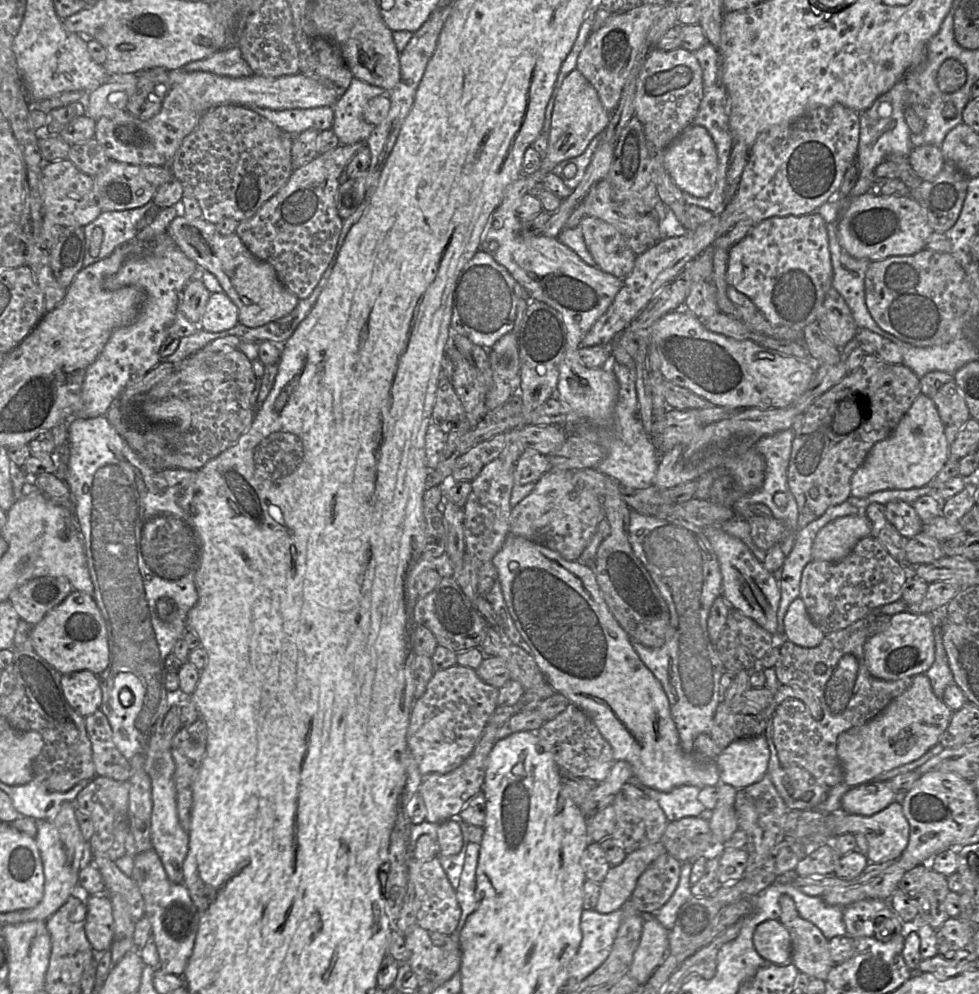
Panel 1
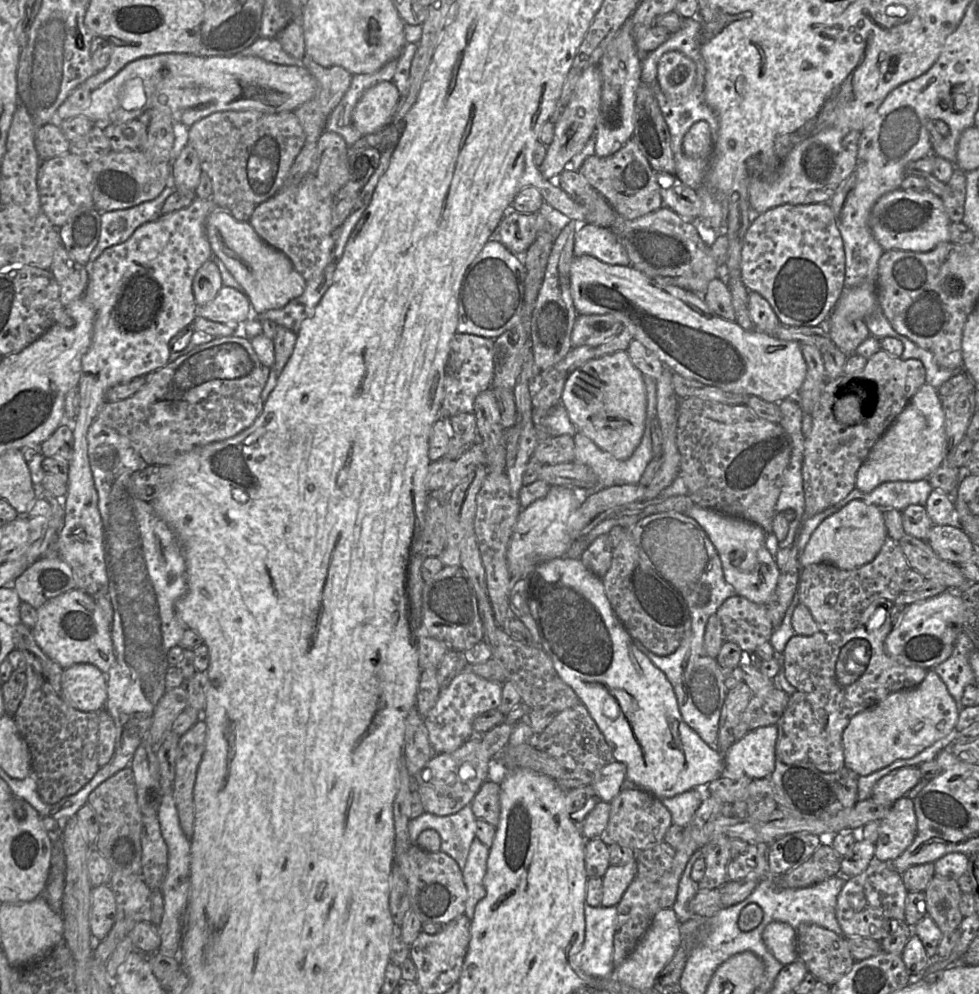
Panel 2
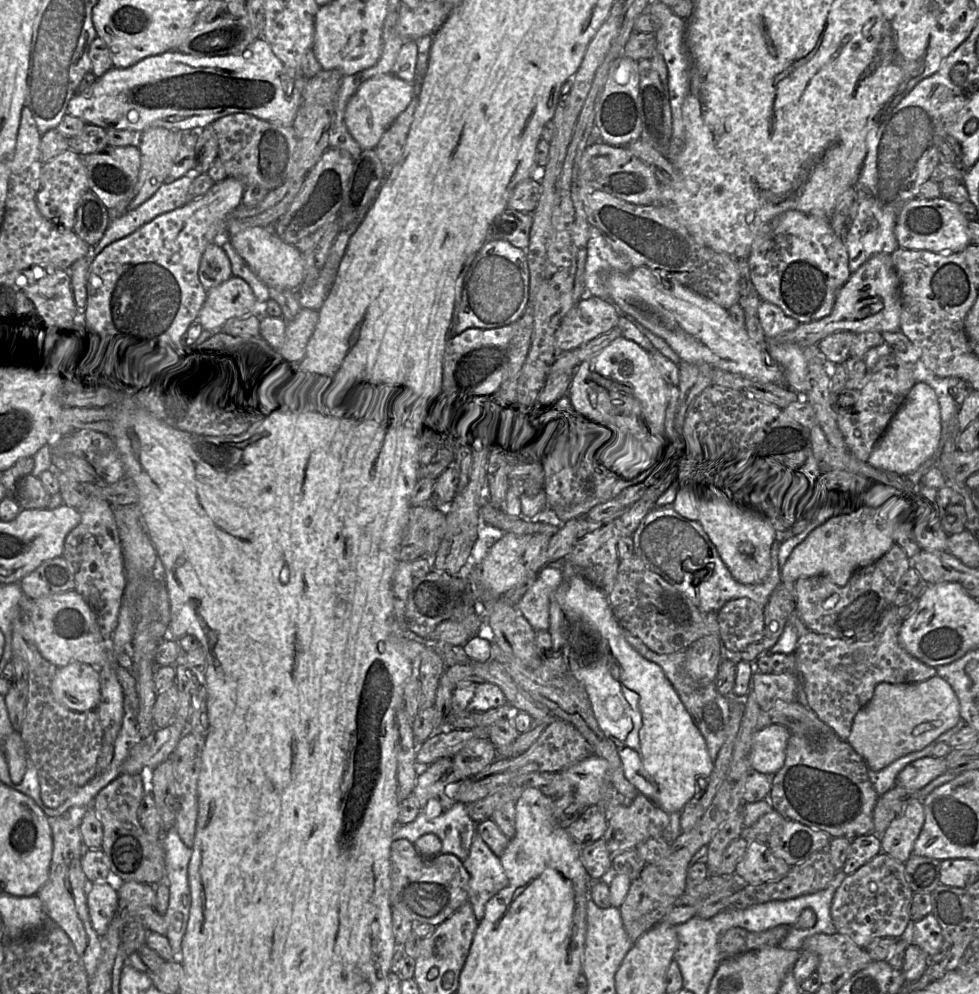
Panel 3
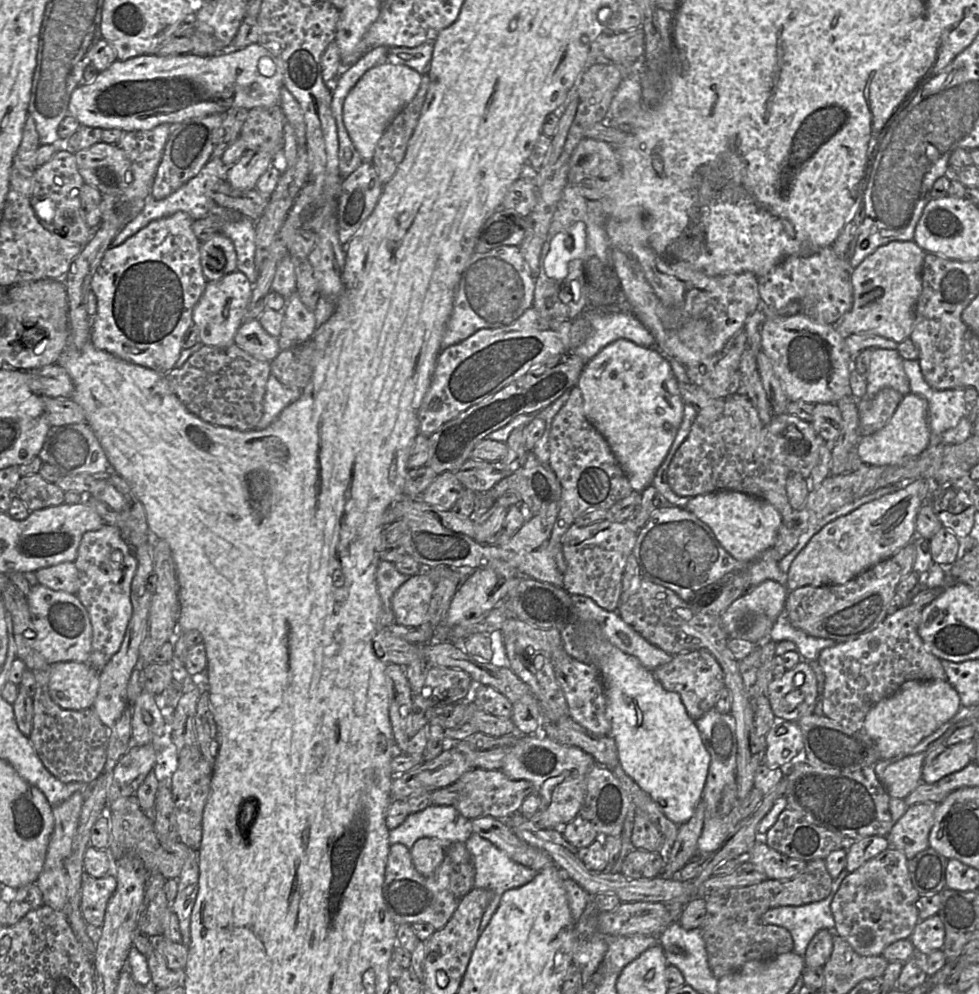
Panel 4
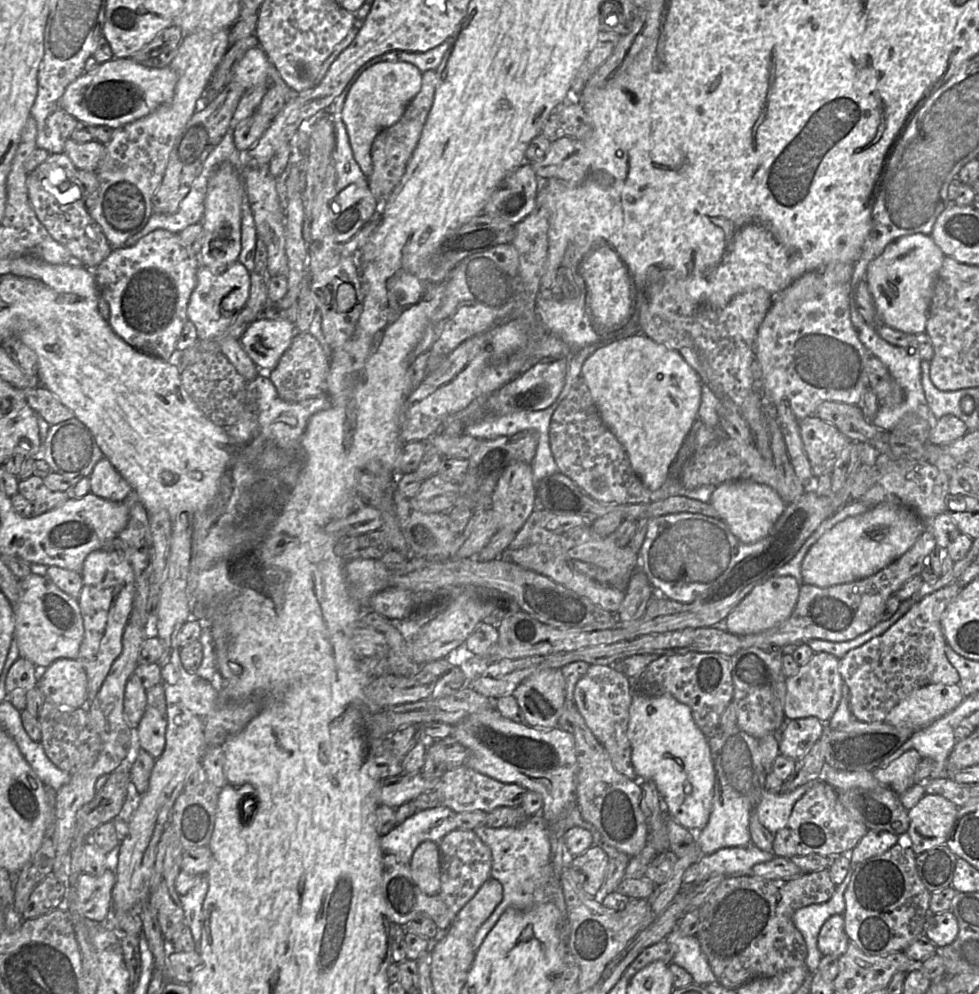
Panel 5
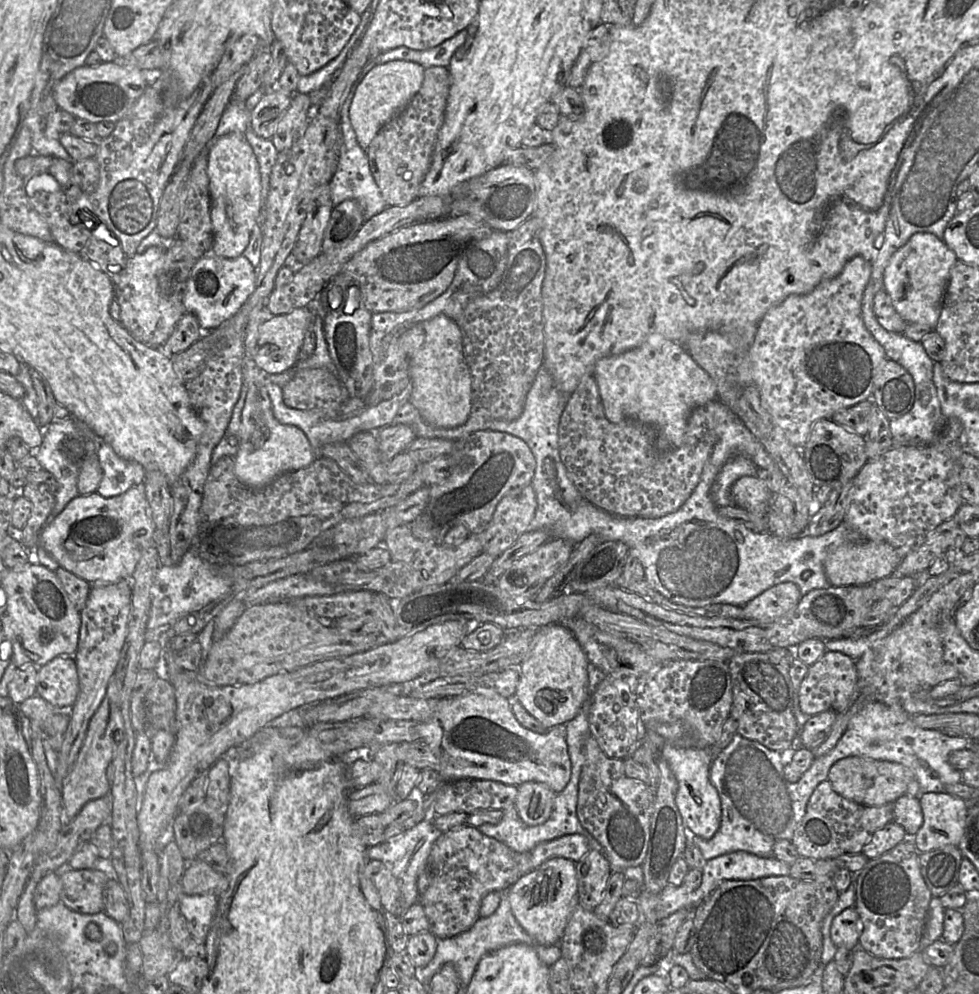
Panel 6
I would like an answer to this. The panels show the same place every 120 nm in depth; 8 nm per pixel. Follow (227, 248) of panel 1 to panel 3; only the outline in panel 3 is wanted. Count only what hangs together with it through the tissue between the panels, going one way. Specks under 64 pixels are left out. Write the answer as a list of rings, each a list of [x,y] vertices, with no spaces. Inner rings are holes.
[[[249,227],[226,235],[253,273],[268,287],[298,289],[304,279],[303,258],[294,245],[283,242],[271,228]]]

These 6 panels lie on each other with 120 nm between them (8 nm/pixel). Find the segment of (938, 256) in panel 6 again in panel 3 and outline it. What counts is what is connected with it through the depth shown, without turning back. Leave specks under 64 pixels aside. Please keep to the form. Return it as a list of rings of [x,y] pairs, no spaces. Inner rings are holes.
[[[875,254],[857,271],[850,274],[847,282],[839,290],[828,316],[810,324],[799,324],[794,331],[775,339],[777,342],[794,343],[805,348],[817,345],[822,339],[837,332],[897,332],[900,328],[900,313],[900,281],[891,254]]]

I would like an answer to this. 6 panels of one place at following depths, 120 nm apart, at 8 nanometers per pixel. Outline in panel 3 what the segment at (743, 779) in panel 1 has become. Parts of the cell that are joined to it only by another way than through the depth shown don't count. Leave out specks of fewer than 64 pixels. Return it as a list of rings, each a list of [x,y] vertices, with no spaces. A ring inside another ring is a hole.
[[[780,724],[756,732],[751,744],[751,769],[769,776],[776,774],[784,765],[790,736],[789,729]]]

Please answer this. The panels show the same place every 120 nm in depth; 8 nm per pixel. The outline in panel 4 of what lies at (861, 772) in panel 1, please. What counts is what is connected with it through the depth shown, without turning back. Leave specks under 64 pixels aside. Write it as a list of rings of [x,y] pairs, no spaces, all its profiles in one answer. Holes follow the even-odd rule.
[[[909,680],[891,696],[877,702],[867,713],[863,730],[872,737],[881,759],[910,751],[924,738],[948,722],[961,708],[958,692],[942,680]]]

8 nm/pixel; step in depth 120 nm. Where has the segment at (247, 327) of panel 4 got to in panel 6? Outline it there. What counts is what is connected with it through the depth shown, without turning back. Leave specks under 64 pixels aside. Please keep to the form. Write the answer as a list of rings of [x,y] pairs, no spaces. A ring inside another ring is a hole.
[[[314,304],[294,309],[290,313],[276,315],[263,322],[258,329],[258,341],[255,354],[252,357],[255,364],[266,374],[282,373],[294,369],[302,347],[308,326],[313,328],[312,309]]]

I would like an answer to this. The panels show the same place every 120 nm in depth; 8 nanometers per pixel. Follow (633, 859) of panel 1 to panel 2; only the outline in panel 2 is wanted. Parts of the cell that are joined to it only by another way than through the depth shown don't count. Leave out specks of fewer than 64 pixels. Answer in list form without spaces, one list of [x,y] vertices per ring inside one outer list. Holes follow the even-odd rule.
[[[637,862],[622,866],[610,864],[603,876],[603,896],[601,906],[617,906],[623,894],[637,875]]]

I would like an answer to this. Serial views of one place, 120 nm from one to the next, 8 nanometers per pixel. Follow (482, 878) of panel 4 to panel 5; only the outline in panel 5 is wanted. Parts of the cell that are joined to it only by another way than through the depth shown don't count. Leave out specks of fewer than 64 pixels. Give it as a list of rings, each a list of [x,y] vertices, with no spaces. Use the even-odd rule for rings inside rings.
[[[541,813],[529,817],[527,821],[516,827],[492,828],[479,826],[474,829],[475,834],[491,850],[492,868],[490,876],[499,881],[503,888],[501,902],[474,936],[472,944],[475,952],[507,908],[512,907],[520,911],[526,911],[537,900],[541,899],[550,899],[558,907],[562,917],[561,931],[563,931],[563,940],[568,947],[567,907],[563,890],[559,883],[559,876],[556,875],[551,865],[550,835],[552,831]]]

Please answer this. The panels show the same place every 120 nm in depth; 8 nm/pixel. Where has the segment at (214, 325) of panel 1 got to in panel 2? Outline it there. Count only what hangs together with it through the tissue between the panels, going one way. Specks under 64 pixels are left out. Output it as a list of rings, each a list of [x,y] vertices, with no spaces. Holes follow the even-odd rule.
[[[225,285],[211,302],[199,307],[198,315],[213,322],[240,325],[253,317],[252,307],[246,294]]]

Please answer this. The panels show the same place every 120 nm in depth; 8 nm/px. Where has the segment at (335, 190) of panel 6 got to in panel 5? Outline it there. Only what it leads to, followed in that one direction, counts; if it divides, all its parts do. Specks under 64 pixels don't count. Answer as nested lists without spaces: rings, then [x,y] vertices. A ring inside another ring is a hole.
[[[377,56],[365,63],[354,74],[342,93],[335,98],[332,106],[327,110],[332,118],[335,131],[335,148],[332,158],[336,171],[336,188],[338,192],[352,183],[367,179],[353,155],[348,133],[342,119],[342,109],[352,85],[370,64],[380,58],[381,56]]]

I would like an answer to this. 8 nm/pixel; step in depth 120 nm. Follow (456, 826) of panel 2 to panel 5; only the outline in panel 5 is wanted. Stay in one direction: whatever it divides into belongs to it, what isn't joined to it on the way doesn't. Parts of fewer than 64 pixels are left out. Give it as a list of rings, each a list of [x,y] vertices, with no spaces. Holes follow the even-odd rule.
[[[443,805],[417,811],[402,823],[396,825],[386,835],[380,837],[380,847],[384,854],[393,854],[401,862],[410,865],[413,852],[420,843],[429,840],[438,844],[446,834],[457,829],[455,815],[456,812]]]

